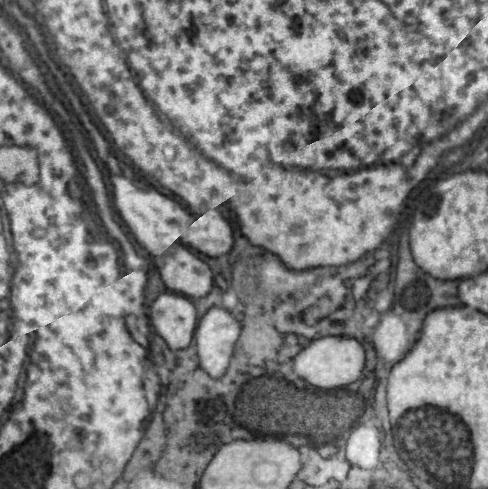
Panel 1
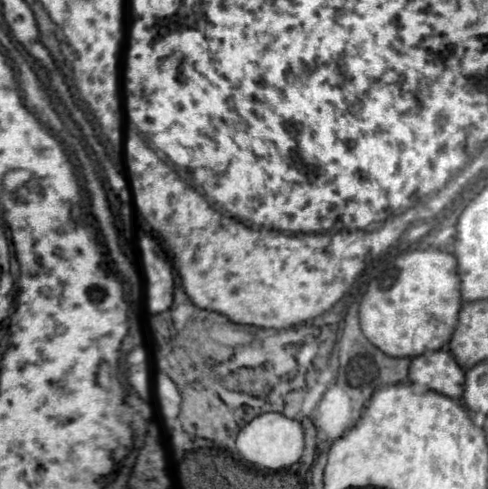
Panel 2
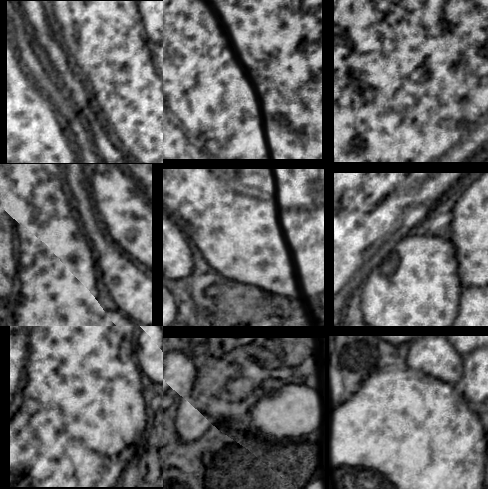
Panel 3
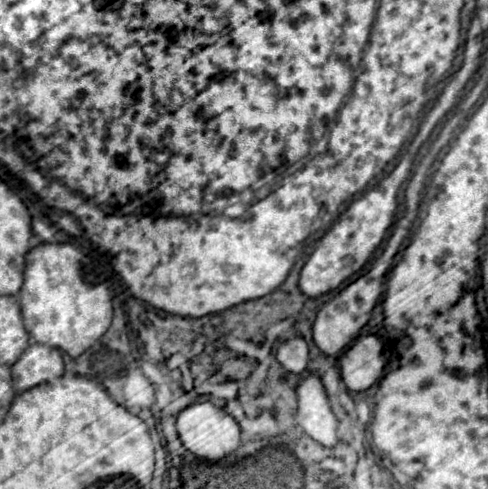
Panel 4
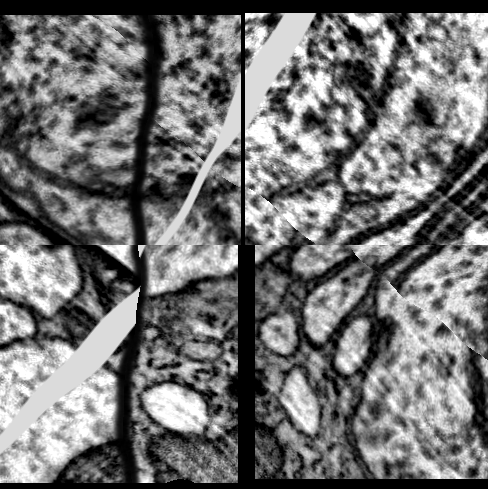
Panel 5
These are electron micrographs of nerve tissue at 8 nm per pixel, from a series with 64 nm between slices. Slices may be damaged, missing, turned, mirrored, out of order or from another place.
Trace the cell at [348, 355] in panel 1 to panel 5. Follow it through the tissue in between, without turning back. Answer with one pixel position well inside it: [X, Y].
[179, 408]

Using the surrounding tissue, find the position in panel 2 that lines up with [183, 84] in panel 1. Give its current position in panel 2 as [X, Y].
[173, 118]

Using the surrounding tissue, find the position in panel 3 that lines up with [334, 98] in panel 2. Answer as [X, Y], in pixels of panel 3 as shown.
[341, 68]

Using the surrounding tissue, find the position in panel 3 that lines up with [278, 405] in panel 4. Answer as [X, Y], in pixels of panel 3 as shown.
[210, 391]

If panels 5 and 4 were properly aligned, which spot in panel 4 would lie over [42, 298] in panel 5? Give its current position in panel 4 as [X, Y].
[74, 341]

